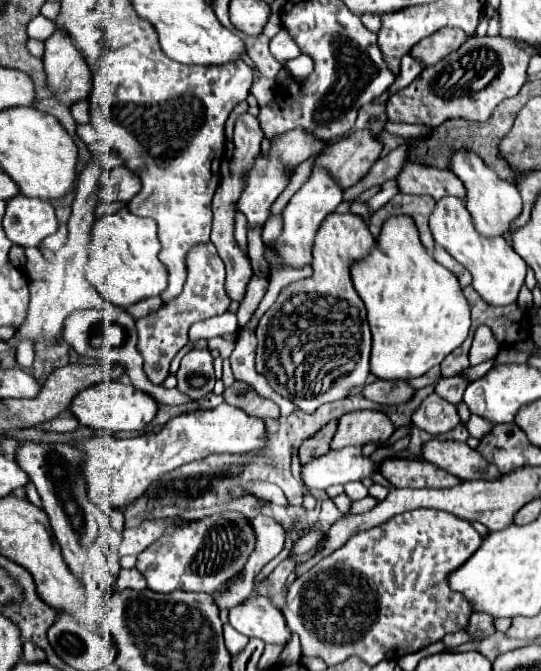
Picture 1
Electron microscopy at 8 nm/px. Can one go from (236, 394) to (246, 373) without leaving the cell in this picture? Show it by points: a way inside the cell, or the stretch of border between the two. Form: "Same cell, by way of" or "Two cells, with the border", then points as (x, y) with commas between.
Two cells, with the border (236, 381), (248, 384), (259, 397), (276, 403), (279, 406), (281, 415)

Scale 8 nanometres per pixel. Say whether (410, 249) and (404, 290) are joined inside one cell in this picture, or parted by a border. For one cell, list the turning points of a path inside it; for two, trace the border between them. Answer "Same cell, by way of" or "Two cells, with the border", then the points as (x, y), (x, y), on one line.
Same cell, by way of (403, 260)

